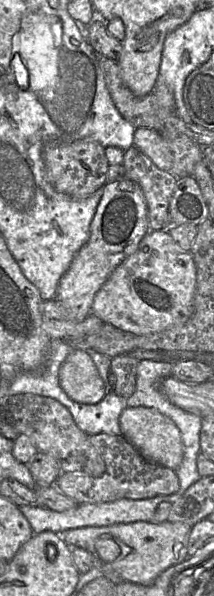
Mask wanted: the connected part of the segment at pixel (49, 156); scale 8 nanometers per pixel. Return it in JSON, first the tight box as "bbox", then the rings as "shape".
{"bbox":[43,139,110,199],"shape":[[[93,139],[48,141],[43,148],[43,160],[48,181],[57,192],[72,199],[86,199],[107,183],[110,164],[105,156],[105,147]]]}

